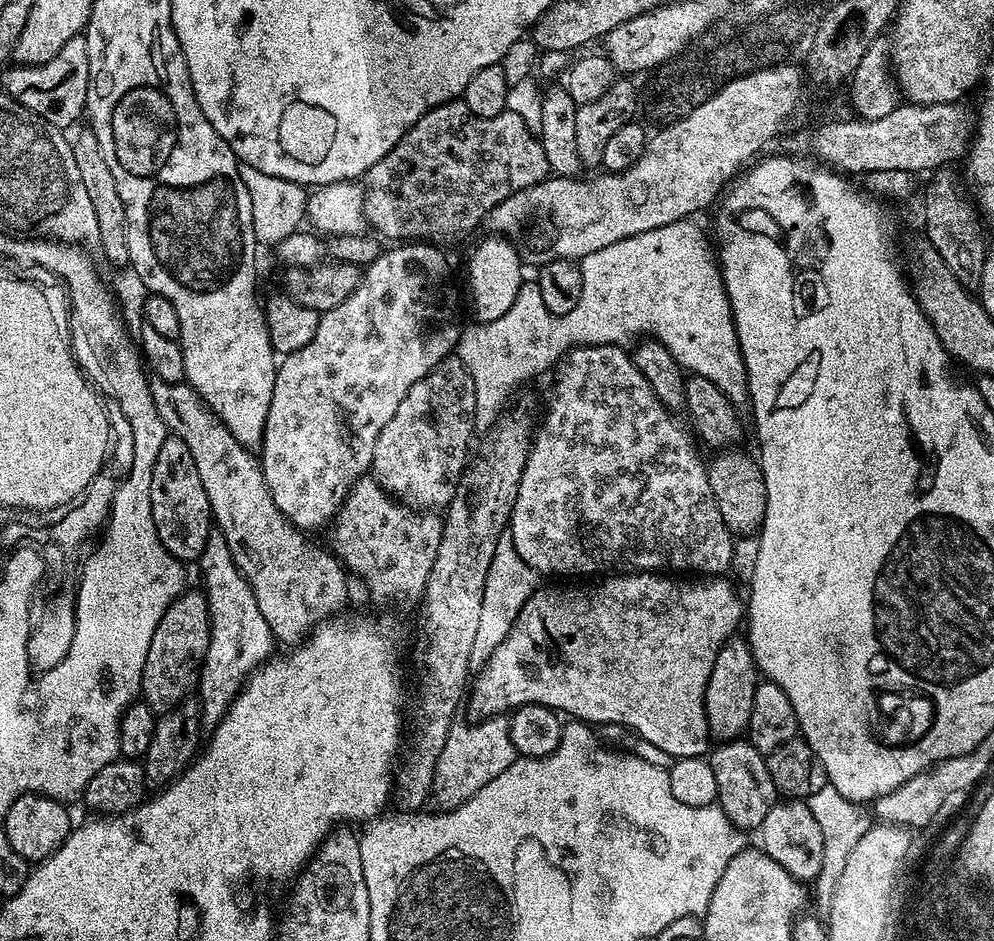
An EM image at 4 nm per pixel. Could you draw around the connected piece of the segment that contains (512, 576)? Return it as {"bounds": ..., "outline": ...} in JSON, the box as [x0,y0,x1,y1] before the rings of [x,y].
{"bounds":[470,535,538,670],"outline":[[[511,535],[503,536],[498,542],[498,550],[494,550],[494,558],[486,574],[478,631],[474,637],[474,646],[470,646],[470,666],[473,670],[483,668],[494,654],[494,650],[506,638],[506,634],[510,634],[522,606],[526,606],[526,602],[538,587],[536,580],[538,580],[537,573],[533,572],[531,566],[520,557]]]}

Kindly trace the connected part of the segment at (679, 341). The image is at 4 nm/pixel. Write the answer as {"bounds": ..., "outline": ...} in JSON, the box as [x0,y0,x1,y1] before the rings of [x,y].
{"bounds":[458,219,748,433],"outline":[[[691,219],[670,222],[670,226],[646,230],[642,234],[622,238],[622,242],[614,242],[614,246],[606,246],[594,254],[586,254],[580,269],[582,298],[578,298],[578,306],[574,306],[570,314],[555,316],[550,310],[546,310],[539,283],[524,282],[514,298],[514,306],[510,306],[510,310],[506,310],[502,318],[494,318],[494,322],[485,324],[472,322],[464,333],[461,331],[458,336],[458,355],[470,370],[470,378],[474,378],[476,432],[487,433],[496,417],[505,411],[512,391],[519,384],[542,375],[547,368],[548,371],[555,369],[572,348],[585,344],[624,346],[627,345],[627,340],[635,341],[637,338],[651,338],[662,342],[662,346],[666,346],[666,350],[674,354],[685,373],[714,382],[714,386],[718,386],[718,390],[722,390],[732,404],[747,405],[748,371],[740,353],[736,323],[732,320],[732,307],[724,292],[724,281],[720,279],[717,261],[713,253],[712,256],[708,253],[703,234],[692,223]]]}

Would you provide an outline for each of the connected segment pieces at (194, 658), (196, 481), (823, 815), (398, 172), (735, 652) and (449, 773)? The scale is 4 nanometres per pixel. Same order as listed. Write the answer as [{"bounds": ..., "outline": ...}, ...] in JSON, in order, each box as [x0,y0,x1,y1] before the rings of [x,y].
[{"bounds":[140,590,212,714],"outline":[[[185,590],[172,601],[172,605],[162,614],[162,622],[158,622],[158,630],[154,630],[154,638],[150,642],[150,650],[146,654],[146,666],[142,670],[140,691],[143,703],[147,704],[153,714],[163,714],[172,708],[177,708],[181,702],[189,699],[188,692],[197,687],[200,682],[200,668],[204,665],[206,650],[210,646],[212,623],[208,617],[208,600],[203,591]]]},{"bounds":[148,434,214,561],"outline":[[[170,434],[162,442],[162,450],[158,450],[154,462],[148,497],[152,520],[162,546],[166,546],[175,560],[199,561],[209,536],[213,535],[214,521],[202,478],[198,478],[198,466],[194,466],[194,458],[190,458],[190,450],[186,450],[186,442],[182,442],[182,438]]]},{"bounds":[814,783,874,920],"outline":[[[825,783],[814,798],[814,811],[816,821],[822,831],[823,854],[822,870],[814,881],[814,912],[820,919],[826,920],[829,916],[831,899],[834,898],[835,887],[838,886],[839,876],[846,866],[846,859],[850,858],[850,853],[863,834],[866,834],[874,824],[871,811],[861,804],[856,804],[839,794],[838,790],[829,783]]]},{"bounds":[362,98,548,242],"outline":[[[457,98],[424,112],[422,118],[418,118],[418,122],[414,122],[414,126],[410,126],[407,134],[397,142],[394,150],[390,150],[390,154],[386,154],[386,158],[378,158],[378,162],[374,162],[374,166],[370,166],[370,170],[364,173],[362,177],[364,218],[367,227],[373,233],[379,234],[381,237],[389,236],[390,239],[396,240],[392,242],[408,242],[404,240],[456,240],[459,236],[464,236],[467,232],[474,231],[479,224],[487,221],[488,216],[494,210],[494,206],[506,202],[506,198],[510,198],[510,194],[539,184],[548,175],[546,154],[542,150],[540,141],[527,129],[525,122],[518,114],[506,110],[494,118],[478,118],[478,114],[474,114],[470,110],[470,106],[464,104],[463,99]]]},{"bounds":[704,639,758,741],"outline":[[[747,639],[728,640],[718,652],[718,658],[714,660],[714,670],[710,670],[710,682],[706,686],[704,699],[708,734],[713,741],[739,740],[747,733],[757,683],[758,669]]]},{"bounds":[432,715,518,800],"outline":[[[507,715],[490,716],[487,720],[475,722],[463,719],[453,723],[446,738],[446,746],[442,746],[442,754],[438,754],[434,770],[432,792],[440,792],[444,800],[469,800],[471,796],[468,792],[478,794],[478,790],[482,790],[490,778],[498,778],[498,774],[502,774],[502,770],[506,770],[506,766],[518,758],[510,738],[510,720]]]}]

